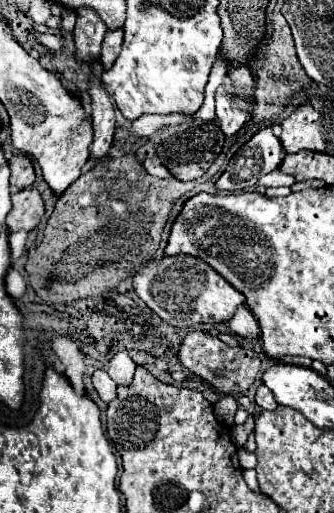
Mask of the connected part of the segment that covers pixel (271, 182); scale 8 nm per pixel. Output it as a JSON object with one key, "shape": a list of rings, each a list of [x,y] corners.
{"shape":[[[275,169],[275,171],[267,173],[267,175],[263,175],[263,177],[257,181],[257,185],[261,185],[261,187],[281,187],[281,185],[291,187],[293,183],[295,183],[295,179],[293,179],[291,175],[281,173],[279,169]]]}

